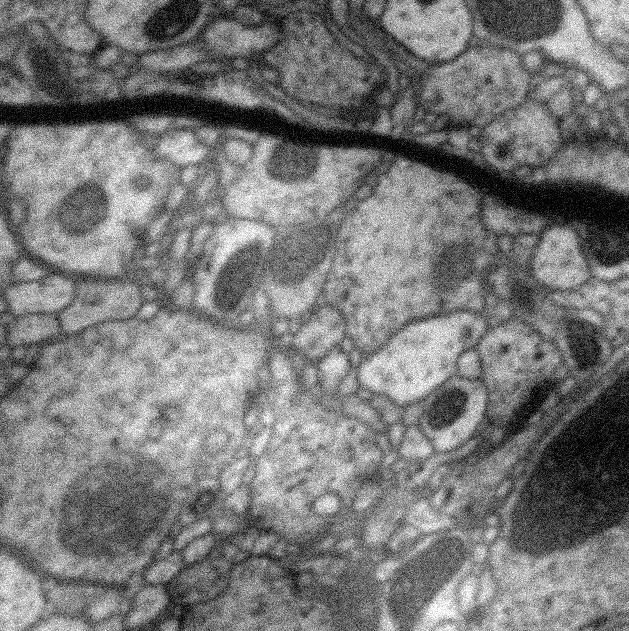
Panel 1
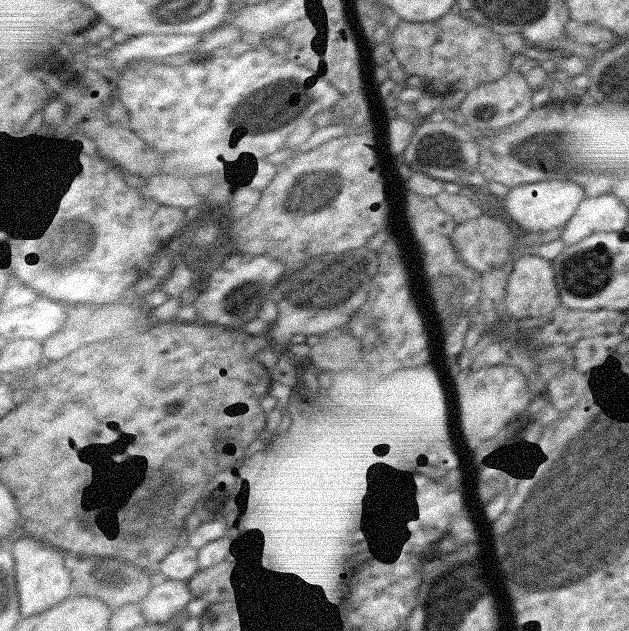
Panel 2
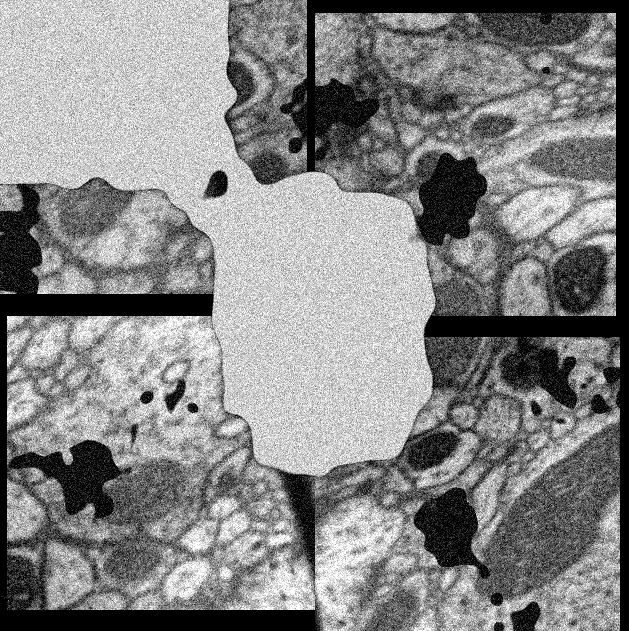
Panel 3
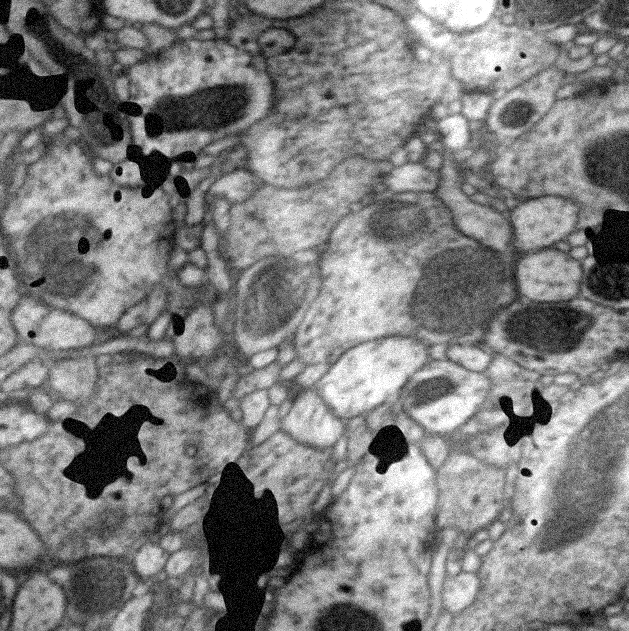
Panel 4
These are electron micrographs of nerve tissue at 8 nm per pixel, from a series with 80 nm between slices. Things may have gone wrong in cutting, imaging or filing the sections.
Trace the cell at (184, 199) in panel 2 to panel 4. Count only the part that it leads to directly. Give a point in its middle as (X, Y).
(133, 173)

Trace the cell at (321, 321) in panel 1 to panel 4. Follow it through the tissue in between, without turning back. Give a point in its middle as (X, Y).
(266, 377)

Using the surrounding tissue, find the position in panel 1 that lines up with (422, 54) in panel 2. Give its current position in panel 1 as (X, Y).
(440, 93)

